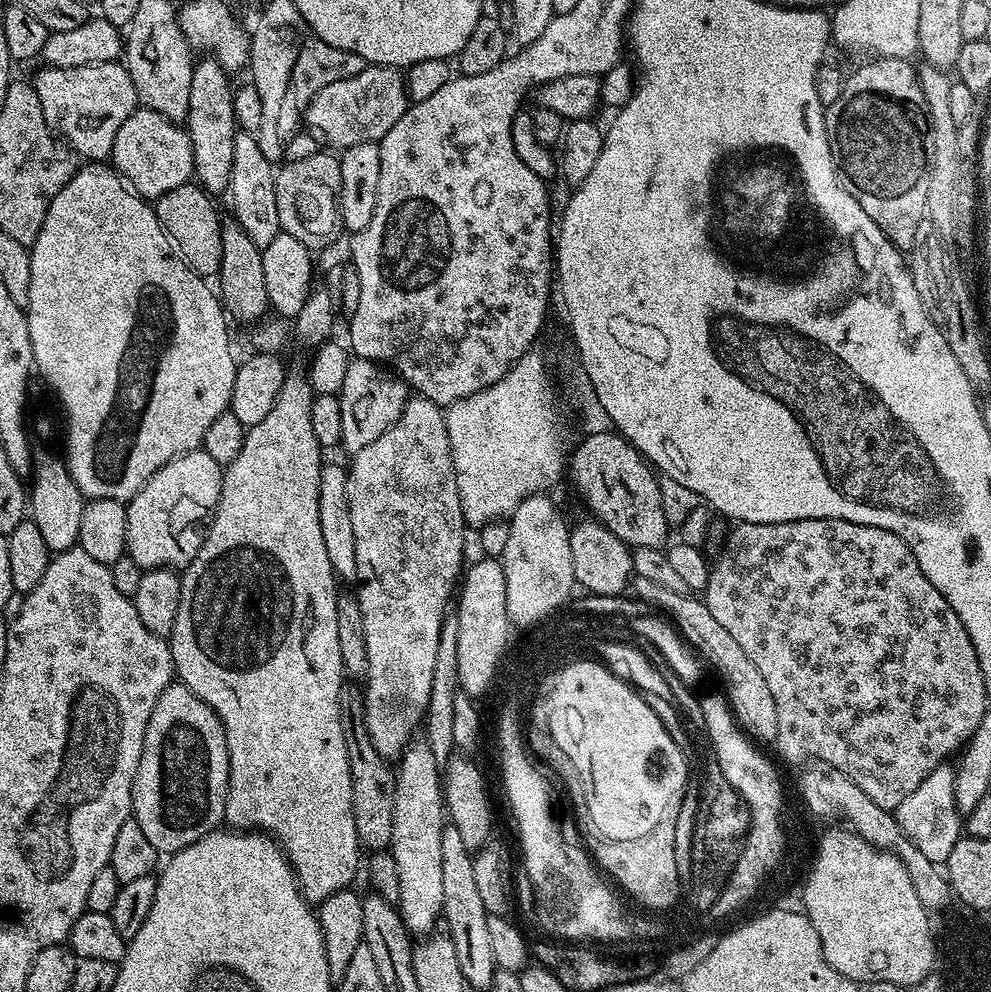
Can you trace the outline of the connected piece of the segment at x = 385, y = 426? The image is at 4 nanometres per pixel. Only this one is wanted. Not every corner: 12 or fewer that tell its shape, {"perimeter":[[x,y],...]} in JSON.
{"perimeter":[[353,359],[342,378],[340,444],[382,438],[410,389],[387,367]]}

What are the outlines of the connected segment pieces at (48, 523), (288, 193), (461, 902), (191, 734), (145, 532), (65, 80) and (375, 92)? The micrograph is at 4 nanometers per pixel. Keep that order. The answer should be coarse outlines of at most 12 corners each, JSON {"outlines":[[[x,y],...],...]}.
{"outlines":[[[37,455],[30,519],[49,553],[77,547],[85,493]],[[312,152],[276,172],[281,225],[330,239],[340,219],[340,162]],[[459,831],[442,834],[443,915],[460,956],[489,956],[488,913]],[[168,687],[148,719],[132,816],[157,853],[221,827],[215,712]],[[202,450],[127,501],[126,552],[183,569],[204,544],[221,465]],[[123,63],[44,66],[34,91],[71,151],[107,161],[138,107]],[[397,69],[330,82],[302,120],[332,150],[375,144],[409,106]]]}

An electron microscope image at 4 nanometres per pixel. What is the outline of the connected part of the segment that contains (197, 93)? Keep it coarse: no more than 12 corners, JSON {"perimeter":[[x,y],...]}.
{"perimeter":[[192,65],[186,131],[194,180],[228,192],[238,131],[230,73]]}

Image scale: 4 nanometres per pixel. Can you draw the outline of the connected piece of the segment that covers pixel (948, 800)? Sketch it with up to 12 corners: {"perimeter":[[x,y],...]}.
{"perimeter":[[951,763],[894,815],[923,857],[944,866],[962,839]]}

